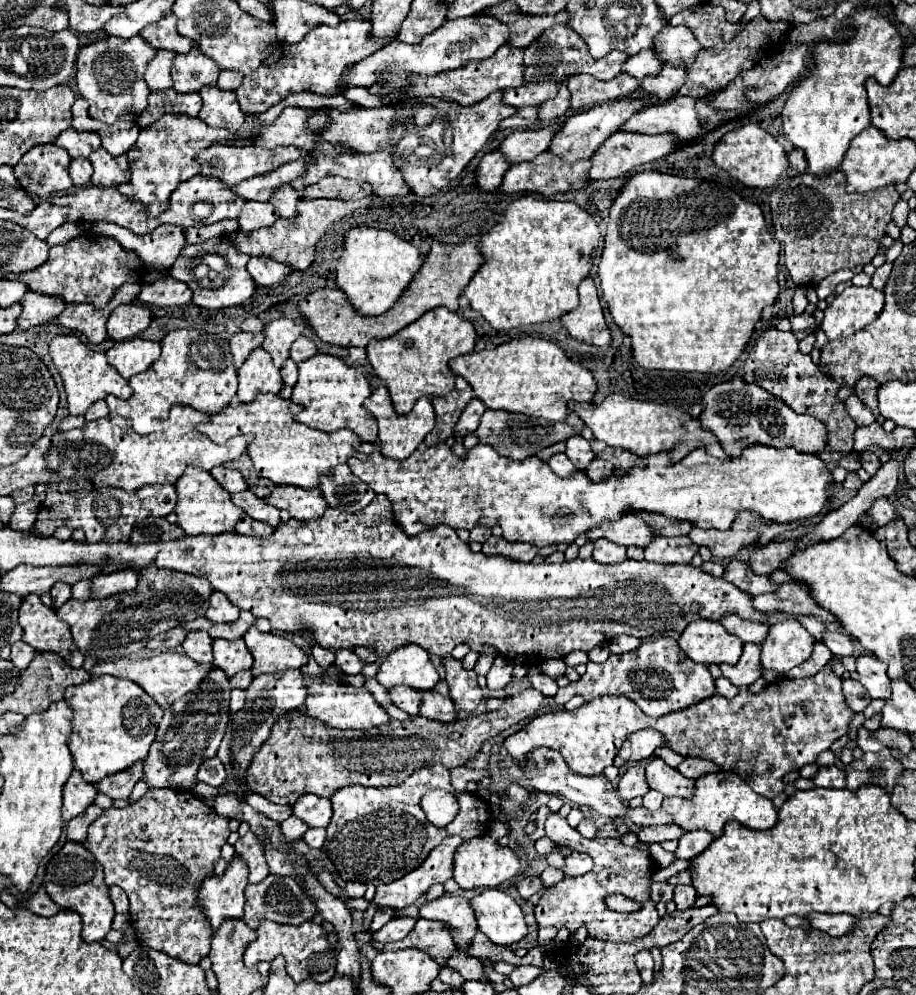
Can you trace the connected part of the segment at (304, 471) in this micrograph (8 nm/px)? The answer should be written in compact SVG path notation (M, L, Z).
M261 393L253 403L231 403L223 407L219 413L211 415L207 423L201 423L197 431L207 435L213 443L225 443L235 435L251 433L255 441L247 445L247 455L261 477L273 481L275 485L315 489L319 487L319 477L327 475L331 467L345 463L345 459L349 459L361 443L359 437L347 429L339 429L335 433L309 429L293 419L295 413L299 413L299 407L295 407L293 401L281 399L273 393Z

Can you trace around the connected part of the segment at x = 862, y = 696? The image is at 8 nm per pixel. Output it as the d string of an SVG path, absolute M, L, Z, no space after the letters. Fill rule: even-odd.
M845 679L845 681L843 681L843 697L845 697L845 703L847 703L855 713L863 711L863 709L869 705L869 701L871 701L871 697L869 697L867 691L865 691L865 687L859 685L859 683L853 681L853 679Z

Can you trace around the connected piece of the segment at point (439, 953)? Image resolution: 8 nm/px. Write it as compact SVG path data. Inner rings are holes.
M417 919L417 925L411 931L411 935L407 935L407 939L399 943L377 943L375 939L371 939L371 945L377 951L397 951L415 947L431 955L431 959L435 959L439 965L443 965L447 957L457 949L451 939L451 931L445 929L441 923L433 923L427 919Z

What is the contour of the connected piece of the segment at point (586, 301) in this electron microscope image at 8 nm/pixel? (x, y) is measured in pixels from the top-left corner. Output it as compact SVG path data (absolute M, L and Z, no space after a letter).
M587 277L579 285L579 297L581 297L581 303L573 311L561 317L563 327L569 331L571 337L575 337L581 343L597 345L597 347L607 345L611 341L611 335L609 335L603 309L597 297L597 289L591 277Z

